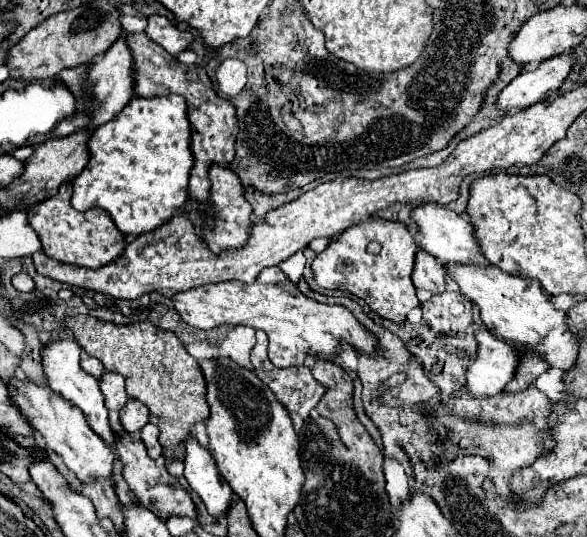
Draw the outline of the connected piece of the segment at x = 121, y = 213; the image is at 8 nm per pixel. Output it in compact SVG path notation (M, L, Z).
M134 97L124 111L112 121L100 125L90 141L90 161L88 167L72 181L74 195L72 205L78 211L88 211L100 207L110 213L112 221L124 235L144 235L152 233L160 225L172 219L172 215L182 209L188 201L188 177L192 171L192 149L190 149L190 125L188 125L188 107L184 97Z

